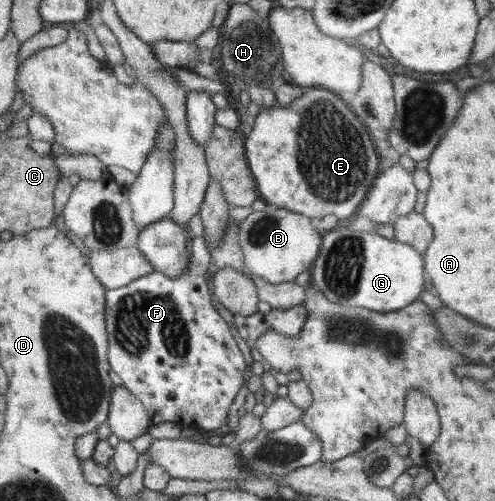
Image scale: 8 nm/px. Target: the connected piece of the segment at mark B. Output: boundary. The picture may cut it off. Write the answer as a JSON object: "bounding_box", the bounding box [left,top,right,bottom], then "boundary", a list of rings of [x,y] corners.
{"bounding_box":[238,204,322,285],"boundary":[[[271,204],[262,211],[252,212],[238,226],[238,244],[247,273],[271,285],[294,282],[299,274],[311,267],[321,249],[322,232],[311,226],[311,219]]]}

